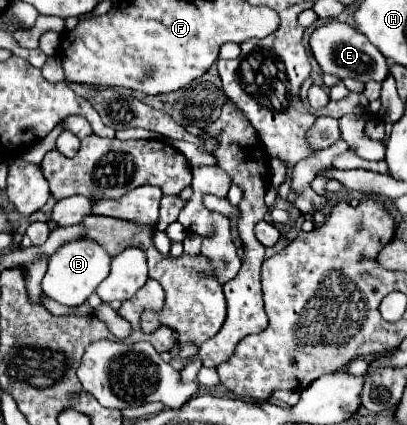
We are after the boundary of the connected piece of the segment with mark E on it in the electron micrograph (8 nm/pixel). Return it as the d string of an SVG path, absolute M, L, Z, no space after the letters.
M328 21L326 25L318 27L310 35L310 47L312 47L312 53L318 61L318 65L322 67L322 71L332 73L340 79L350 77L350 79L356 79L362 83L368 83L372 79L372 81L382 83L390 75L390 67L388 67L386 57L362 33L358 33L348 23Z

